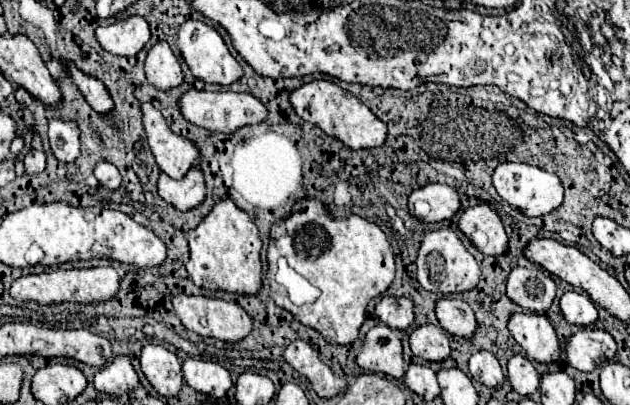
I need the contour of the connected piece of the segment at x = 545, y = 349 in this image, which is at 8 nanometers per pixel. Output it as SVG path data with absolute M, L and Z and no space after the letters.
M515 313L509 321L509 331L527 353L527 359L539 363L559 361L559 337L547 317L537 313Z

